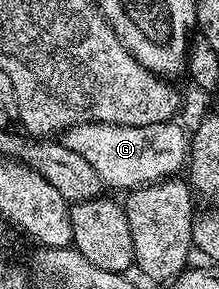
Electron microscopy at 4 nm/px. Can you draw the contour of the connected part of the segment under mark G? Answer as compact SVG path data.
M171 120L148 123L146 126L121 126L92 121L90 125L74 125L72 129L64 130L59 140L95 167L102 186L132 191L176 177L186 168L191 137L177 124L176 120Z

